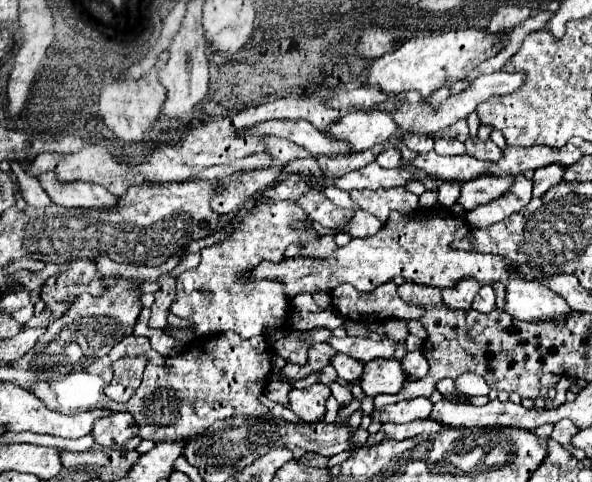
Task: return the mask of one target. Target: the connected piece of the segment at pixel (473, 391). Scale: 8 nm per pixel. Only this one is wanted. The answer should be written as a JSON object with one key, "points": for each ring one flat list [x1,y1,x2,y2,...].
{"points":[[471,372,461,374,461,376,455,380,455,384,457,384,457,390,459,390,459,392,465,392,465,394,469,394,469,396,489,394,489,386,487,386,487,382,483,380,483,376,479,376,479,374,471,374]]}

